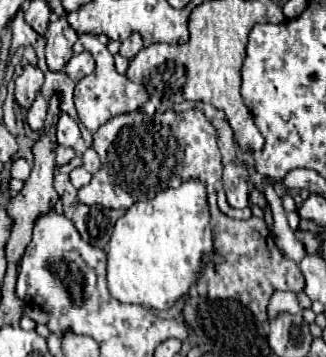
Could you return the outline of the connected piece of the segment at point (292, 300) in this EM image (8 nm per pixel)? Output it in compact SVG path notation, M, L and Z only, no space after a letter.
M275 292L269 300L269 318L275 318L277 314L281 312L289 312L289 314L297 314L301 308L299 308L299 302L297 302L297 294L295 292Z

